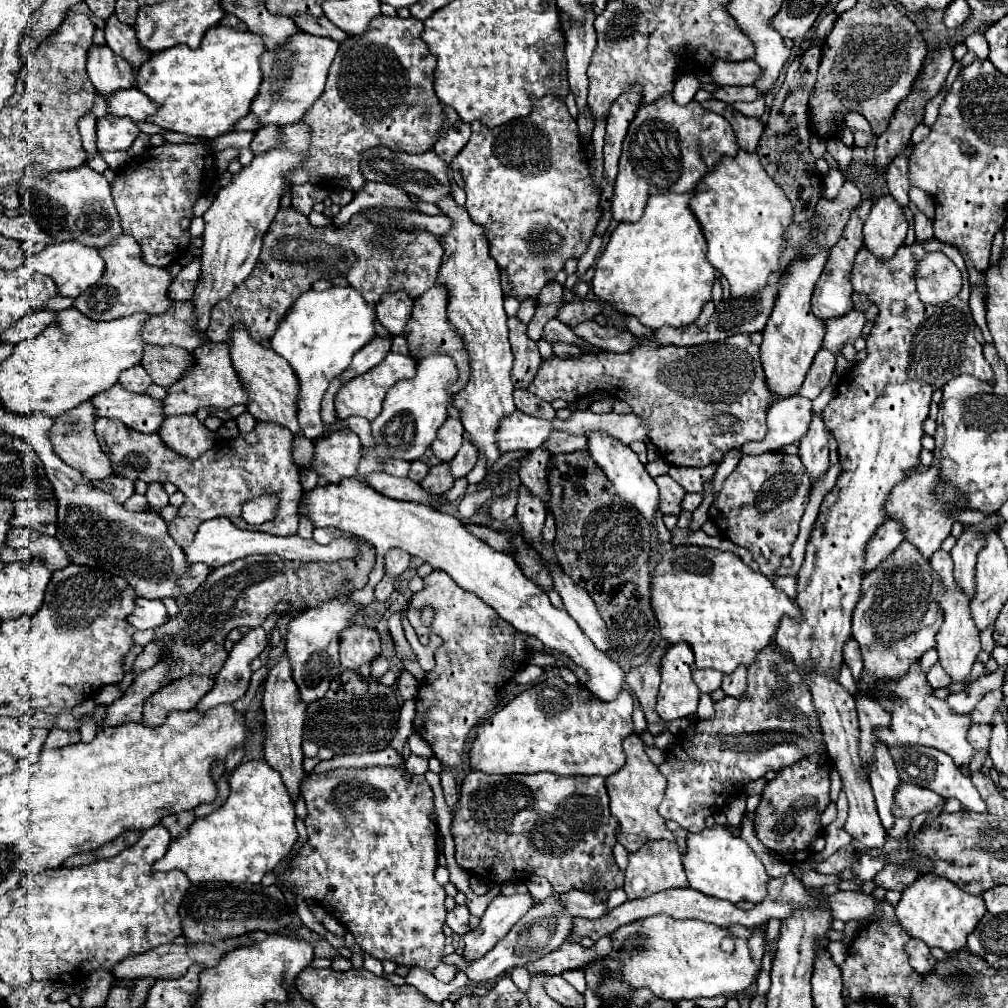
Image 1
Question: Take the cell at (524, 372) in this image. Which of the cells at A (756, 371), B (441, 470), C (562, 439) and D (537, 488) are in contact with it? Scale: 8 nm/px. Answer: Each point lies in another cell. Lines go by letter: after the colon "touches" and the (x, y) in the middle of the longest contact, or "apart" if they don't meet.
A: touches (535, 374)
B: apart
C: apart
D: apart

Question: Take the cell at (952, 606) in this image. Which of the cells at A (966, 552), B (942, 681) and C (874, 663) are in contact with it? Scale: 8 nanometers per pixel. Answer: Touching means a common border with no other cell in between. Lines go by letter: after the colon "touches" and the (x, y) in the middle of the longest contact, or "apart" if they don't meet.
A: touches (955, 580)
B: touches (945, 672)
C: touches (940, 600)

